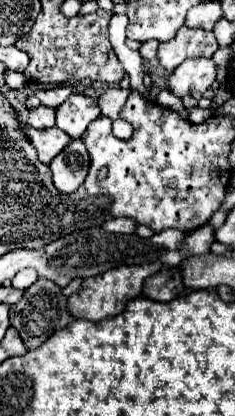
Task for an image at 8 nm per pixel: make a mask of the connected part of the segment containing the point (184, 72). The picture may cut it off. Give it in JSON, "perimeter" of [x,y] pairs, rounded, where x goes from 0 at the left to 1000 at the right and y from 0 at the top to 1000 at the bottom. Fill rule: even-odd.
{"perimeter":[[[800,142],[749,161],[715,204],[740,228],[860,228],[919,195],[919,151],[902,142]]]}

